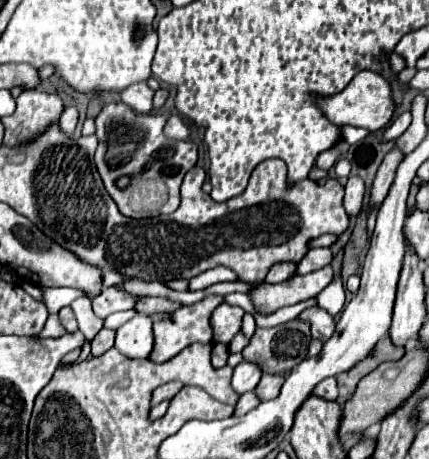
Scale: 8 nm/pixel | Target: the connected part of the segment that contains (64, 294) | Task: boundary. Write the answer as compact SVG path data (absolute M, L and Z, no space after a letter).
M43 289L45 305L49 307L49 313L57 313L59 309L70 305L77 297L85 297L86 293L79 289Z

